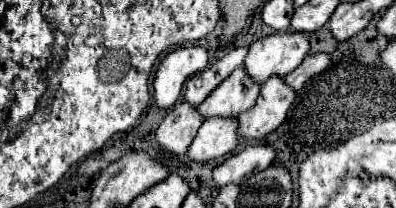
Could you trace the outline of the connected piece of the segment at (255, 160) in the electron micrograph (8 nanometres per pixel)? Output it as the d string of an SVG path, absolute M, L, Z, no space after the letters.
M258 144L258 146L246 146L242 152L230 156L224 164L214 168L214 182L216 186L224 184L240 184L248 176L264 170L276 160L276 150L268 144Z

